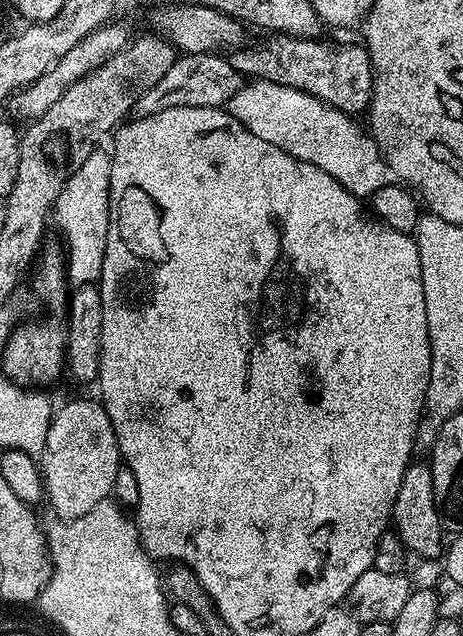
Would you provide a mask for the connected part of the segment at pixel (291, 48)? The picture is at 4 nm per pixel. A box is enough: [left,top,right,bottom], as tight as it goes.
[228,33,373,117]

